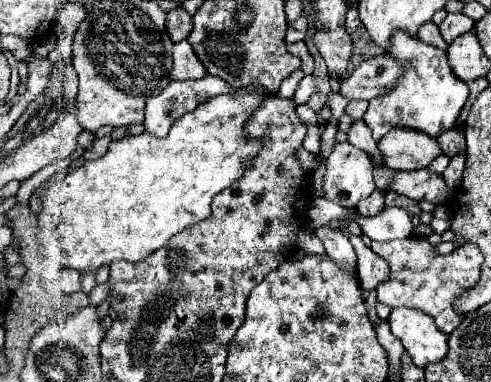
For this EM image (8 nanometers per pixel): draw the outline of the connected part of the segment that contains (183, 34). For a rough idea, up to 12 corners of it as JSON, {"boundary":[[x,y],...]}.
{"boundary":[[182,6],[168,12],[172,42],[188,38],[192,16]]}

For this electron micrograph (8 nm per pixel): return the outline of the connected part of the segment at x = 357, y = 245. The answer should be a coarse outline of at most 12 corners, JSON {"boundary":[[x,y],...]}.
{"boundary":[[350,236],[358,254],[358,280],[364,292],[390,274],[360,236]]}

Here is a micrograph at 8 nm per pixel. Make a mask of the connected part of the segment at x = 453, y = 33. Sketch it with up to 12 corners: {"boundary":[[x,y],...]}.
{"boundary":[[448,14],[438,28],[450,44],[470,32],[472,18]]}

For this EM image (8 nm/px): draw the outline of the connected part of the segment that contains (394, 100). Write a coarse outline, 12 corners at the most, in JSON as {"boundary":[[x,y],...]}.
{"boundary":[[406,32],[390,56],[404,76],[364,114],[374,140],[392,128],[438,138],[468,86],[446,52]]}

